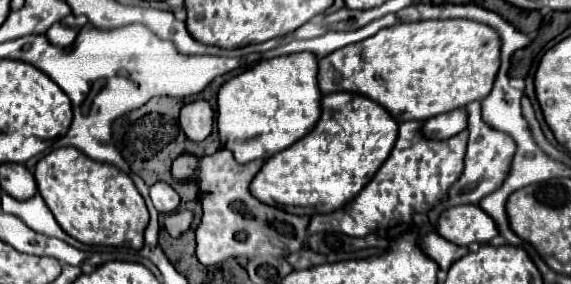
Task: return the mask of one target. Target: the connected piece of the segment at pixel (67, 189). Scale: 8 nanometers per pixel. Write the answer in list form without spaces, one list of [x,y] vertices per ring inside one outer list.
[[[57,148],[37,162],[35,180],[45,204],[71,238],[83,244],[141,250],[149,212],[133,180],[117,166],[91,160],[77,148]]]

